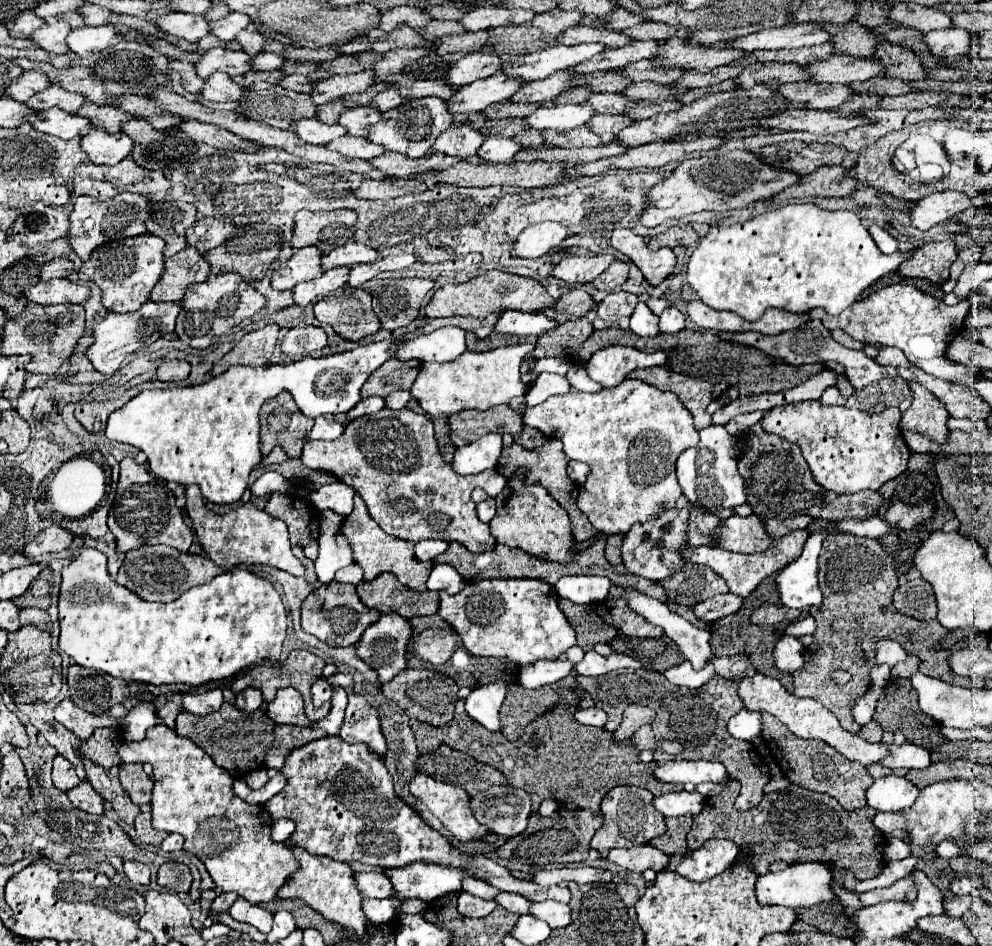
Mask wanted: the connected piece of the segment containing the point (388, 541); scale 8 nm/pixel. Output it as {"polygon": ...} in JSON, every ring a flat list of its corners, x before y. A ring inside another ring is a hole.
{"polygon":[[360,495,354,497,354,511,350,513,350,517,346,517,342,521,342,533,344,533,344,537,350,543,354,561,364,569,364,581,372,581,380,573,390,571,408,589,426,591,426,581,428,581,428,575,430,575,430,561,426,561,426,563,416,561,416,557,414,557,414,543,412,541,402,541,402,539,394,539,394,537,386,535,378,527,378,523,374,519,370,519,366,503,362,501]]}

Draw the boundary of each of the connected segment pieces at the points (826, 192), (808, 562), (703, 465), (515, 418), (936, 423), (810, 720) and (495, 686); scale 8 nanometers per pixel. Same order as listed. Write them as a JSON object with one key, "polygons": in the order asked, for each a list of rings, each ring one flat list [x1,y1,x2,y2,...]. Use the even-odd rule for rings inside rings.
{"polygons":[[[820,167,798,179,798,183,786,187,782,193,770,199,774,205,784,205,792,199,806,199,806,197,844,197,856,189,858,181,846,175,842,167]],[[830,527,816,531,808,537,800,559,784,567,776,575,776,587,784,607,806,611,812,605,820,605,822,593,818,589,818,553,822,541,830,535]],[[710,425,700,431,700,441,694,449,686,449,676,463,678,481,686,499,706,511,732,509,746,503,744,479,738,473,738,459,732,447,732,435,722,425]],[[496,405,486,411,462,411,448,419,450,439,456,447,468,445,486,433,510,433,522,431,522,415,512,411,508,405]],[[910,383,910,389,912,389,912,395,914,395,914,401,912,401,912,407,906,413,902,413,900,427,918,431,922,435,928,435,934,441,944,443,946,433,948,433,948,427,946,427,946,421,950,417,948,411,922,385]],[[756,673,754,677,742,679,742,681,740,681,740,687,738,687,738,695,742,697,742,701,744,701,744,705,746,705,748,709,772,713,772,715,778,717,796,737,802,737,802,739,820,739,820,741,828,743,830,747,834,747,840,755,844,755,844,757,850,759,850,761,858,761,858,763,862,763,862,765,870,767,870,765,880,763,880,761,884,759,884,755,888,753,886,745,882,745,882,743,868,743,868,741,864,741,862,737,852,735,852,733,848,733,846,729,842,729,840,721,838,721,822,703,818,703,818,701,814,701,814,699,800,699,800,697,788,693,786,687,784,687,780,681,772,679,772,677,766,677,766,675]],[[502,681,472,689,470,695,466,697,468,717,486,727,488,731,500,731,498,709,504,701,504,695,506,695,506,685]]]}

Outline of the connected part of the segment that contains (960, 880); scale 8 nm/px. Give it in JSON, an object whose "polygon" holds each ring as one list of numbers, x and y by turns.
{"polygon":[[956,877,950,883,950,891,954,895,972,895,976,893,976,883,972,881,972,877]]}

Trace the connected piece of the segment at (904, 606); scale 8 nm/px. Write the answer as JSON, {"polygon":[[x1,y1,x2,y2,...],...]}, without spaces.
{"polygon":[[922,577,902,579,898,589,894,591,892,605,898,613,908,615,918,621,936,619,936,599,930,583]]}

